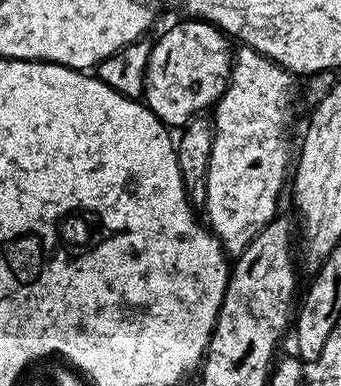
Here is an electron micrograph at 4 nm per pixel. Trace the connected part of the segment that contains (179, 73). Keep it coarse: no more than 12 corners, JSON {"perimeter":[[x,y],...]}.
{"perimeter":[[181,18],[152,41],[144,103],[167,126],[212,109],[230,37]]}

